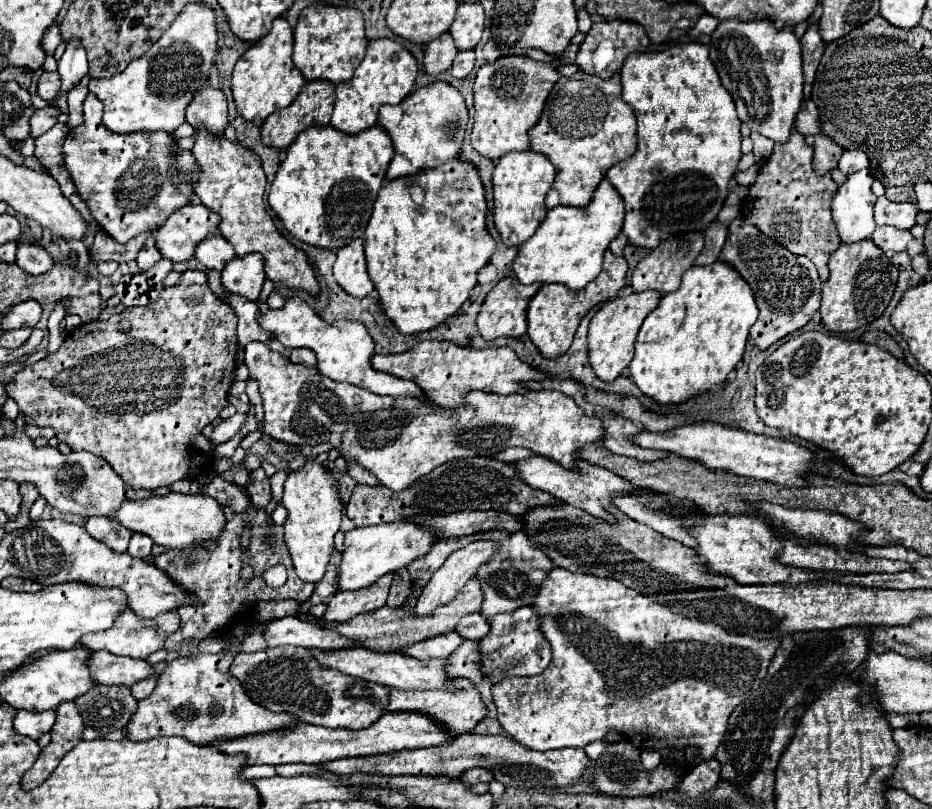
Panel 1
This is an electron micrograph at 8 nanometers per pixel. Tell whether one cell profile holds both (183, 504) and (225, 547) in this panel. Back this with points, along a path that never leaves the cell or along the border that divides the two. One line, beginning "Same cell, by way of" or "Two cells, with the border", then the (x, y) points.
Two cells, with the border (167, 550), (192, 549), (192, 546), (203, 546), (208, 542), (217, 542), (220, 534), (225, 530), (226, 517), (224, 508)

